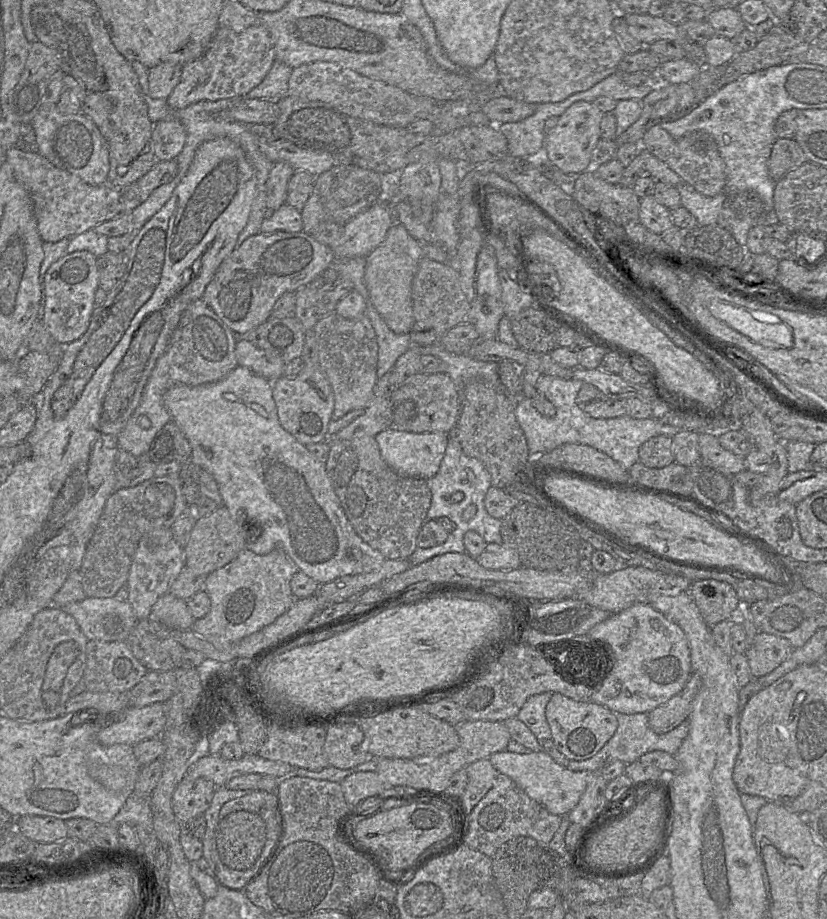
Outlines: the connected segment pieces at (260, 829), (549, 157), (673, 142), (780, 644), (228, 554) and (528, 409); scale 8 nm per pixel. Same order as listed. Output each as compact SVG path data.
M239 810L221 818L216 845L221 861L229 868L246 870L254 865L266 843L266 826L260 815Z
M577 101L559 118L555 128L545 137L540 153L542 164L552 164L564 174L578 176L592 168L592 151L601 138L601 120L604 116L592 102Z
M654 125L645 133L640 145L664 162L682 178L684 183L699 193L714 197L724 192L727 182L726 166L710 133L698 130L675 139L661 125Z
M758 631L752 644L744 653L752 679L772 672L789 657L793 649L787 639Z
M224 505L204 517L197 517L190 537L184 547L184 564L195 574L207 576L211 572L230 563L241 550L246 548L247 532L245 525L249 522L244 514L232 518L229 510Z
M541 375L536 384L537 395L533 399L515 399L515 415L526 438L530 460L544 455L564 444L581 444L593 447L629 470L639 462L639 448L648 439L659 436L674 436L680 428L663 423L658 417L635 419L623 416L612 419L595 419L584 413L576 403L576 397L584 382Z

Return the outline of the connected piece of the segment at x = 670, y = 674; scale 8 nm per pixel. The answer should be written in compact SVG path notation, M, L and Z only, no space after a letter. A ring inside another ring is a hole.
M635 603L621 612L611 613L587 634L592 640L598 640L595 645L606 651L611 662L611 671L605 674L598 650L594 649L596 653L593 658L596 660L599 673L591 684L590 701L603 705L612 712L648 713L678 694L692 674L690 648L685 633L649 603Z

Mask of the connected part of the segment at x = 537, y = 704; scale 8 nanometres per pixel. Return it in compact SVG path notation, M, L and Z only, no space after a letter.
M543 692L529 697L516 716L532 731L540 743L552 738L545 710L553 693L555 692Z

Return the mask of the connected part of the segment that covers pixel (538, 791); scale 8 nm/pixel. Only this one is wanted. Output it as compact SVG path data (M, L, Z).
M509 751L496 752L489 757L493 767L512 779L531 799L554 815L567 815L578 804L588 783L592 780L592 771L572 771L554 761L545 751L532 751L518 754Z

